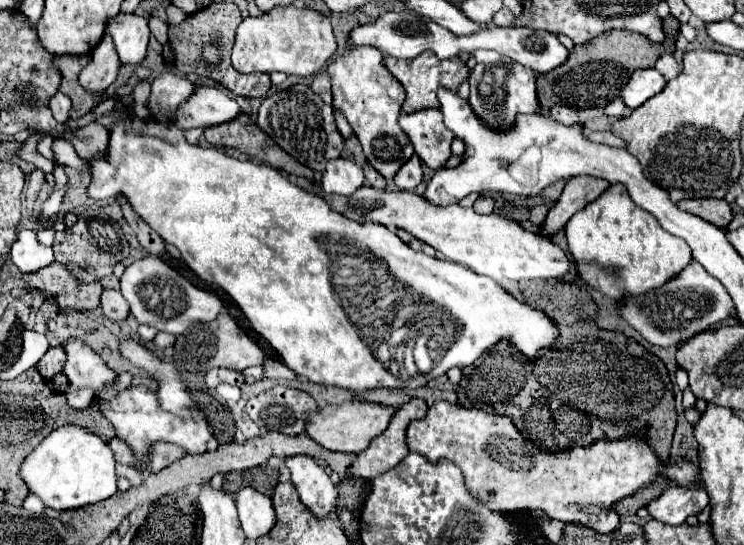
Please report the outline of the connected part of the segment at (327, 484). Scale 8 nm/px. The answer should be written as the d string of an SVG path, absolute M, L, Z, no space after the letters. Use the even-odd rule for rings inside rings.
M293 455L285 465L291 471L291 481L297 487L301 501L317 517L331 515L337 503L337 487L331 483L325 469L307 455Z

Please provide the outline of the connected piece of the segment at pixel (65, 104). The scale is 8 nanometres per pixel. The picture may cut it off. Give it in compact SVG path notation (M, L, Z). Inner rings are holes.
M57 91L57 95L51 99L51 111L53 111L53 117L63 123L69 119L69 111L71 111L71 101L67 95L63 95L61 91Z

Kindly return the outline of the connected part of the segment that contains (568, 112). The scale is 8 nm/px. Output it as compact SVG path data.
M557 105L557 107L551 109L551 117L555 121L563 123L563 125L575 125L575 123L579 123L577 111L575 109L569 109L569 107L561 107L561 105Z

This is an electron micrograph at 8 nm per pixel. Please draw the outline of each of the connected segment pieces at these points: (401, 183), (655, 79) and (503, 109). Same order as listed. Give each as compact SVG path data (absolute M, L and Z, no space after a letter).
M413 155L401 169L399 173L395 175L395 185L399 189L407 189L407 191L413 191L417 185L423 183L423 169L421 169L421 159L417 155Z
M637 69L637 73L633 73L629 81L623 85L621 97L629 109L637 109L645 101L661 93L663 87L665 87L665 79L657 69Z
M475 51L473 57L477 59L475 69L471 71L471 97L469 103L473 111L487 121L487 125L497 129L507 129L517 113L537 113L537 93L535 93L535 73L525 69L523 65L509 61L509 57L501 57L495 51Z

